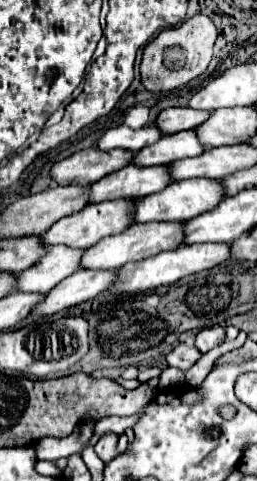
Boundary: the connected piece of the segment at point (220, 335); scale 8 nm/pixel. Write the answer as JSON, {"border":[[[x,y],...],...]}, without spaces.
{"border":[[[211,326],[211,328],[203,328],[201,332],[197,332],[195,336],[195,346],[199,348],[199,352],[209,352],[211,348],[219,346],[225,340],[225,328],[221,326]]]}

